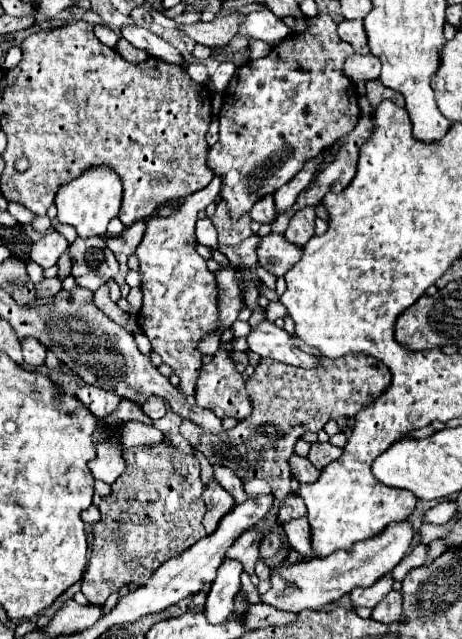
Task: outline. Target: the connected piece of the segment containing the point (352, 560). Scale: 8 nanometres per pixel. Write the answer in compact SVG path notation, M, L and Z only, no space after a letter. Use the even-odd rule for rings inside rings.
M401 520L401 522L389 524L379 536L353 544L347 550L337 550L325 558L315 558L307 564L277 570L271 574L271 588L269 588L269 592L265 592L261 596L261 602L271 604L279 610L293 610L293 612L301 612L307 608L321 610L323 606L327 606L327 604L339 600L343 594L351 592L355 586L371 586L377 578L381 578L389 570L393 570L403 560L403 556L409 552L413 536L415 536L415 532L413 532L411 522ZM289 582L297 584L299 590L293 594L287 594L287 596L279 596L279 590L283 590Z

